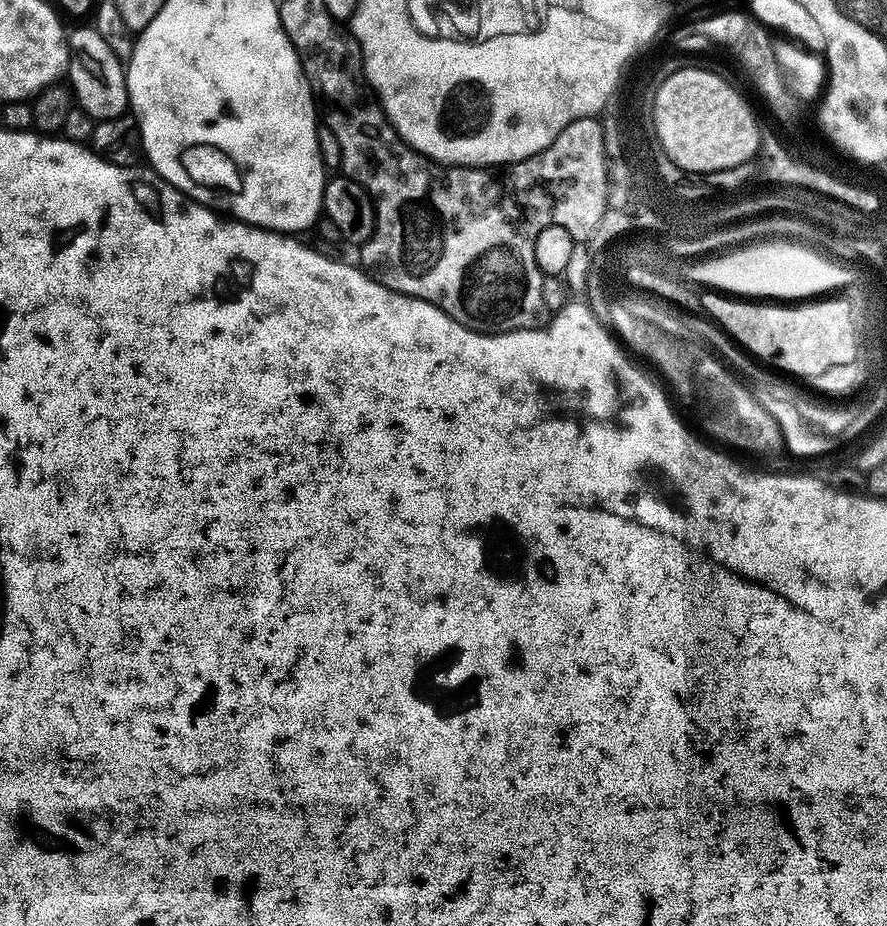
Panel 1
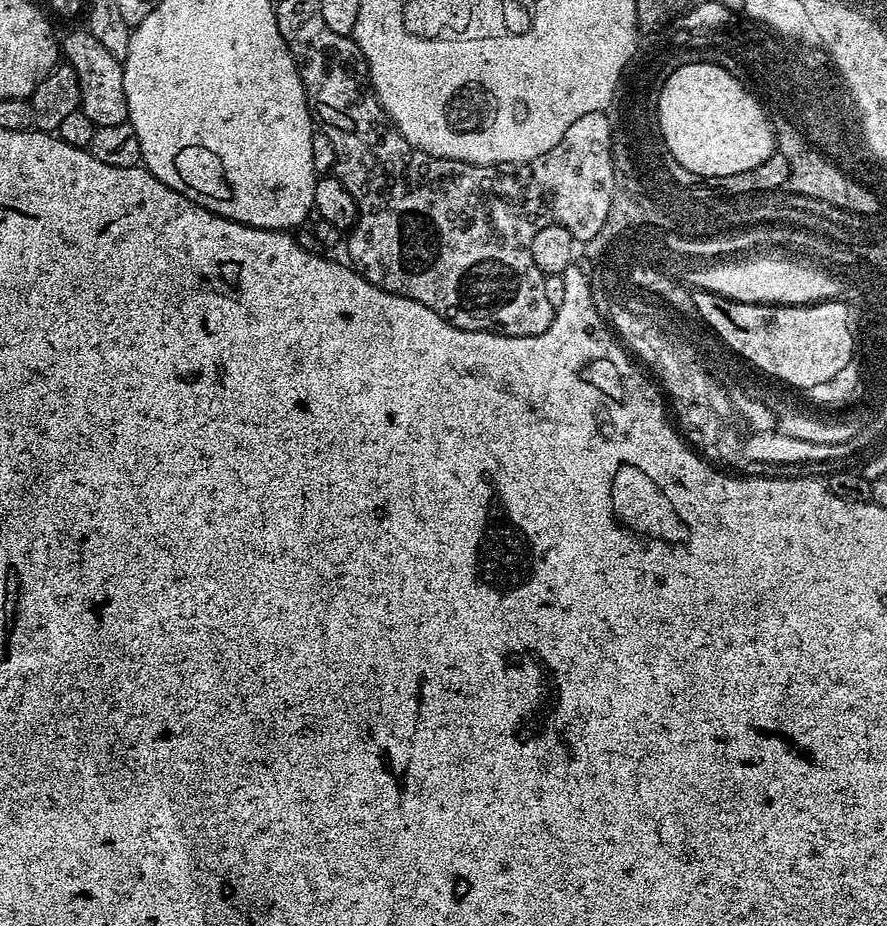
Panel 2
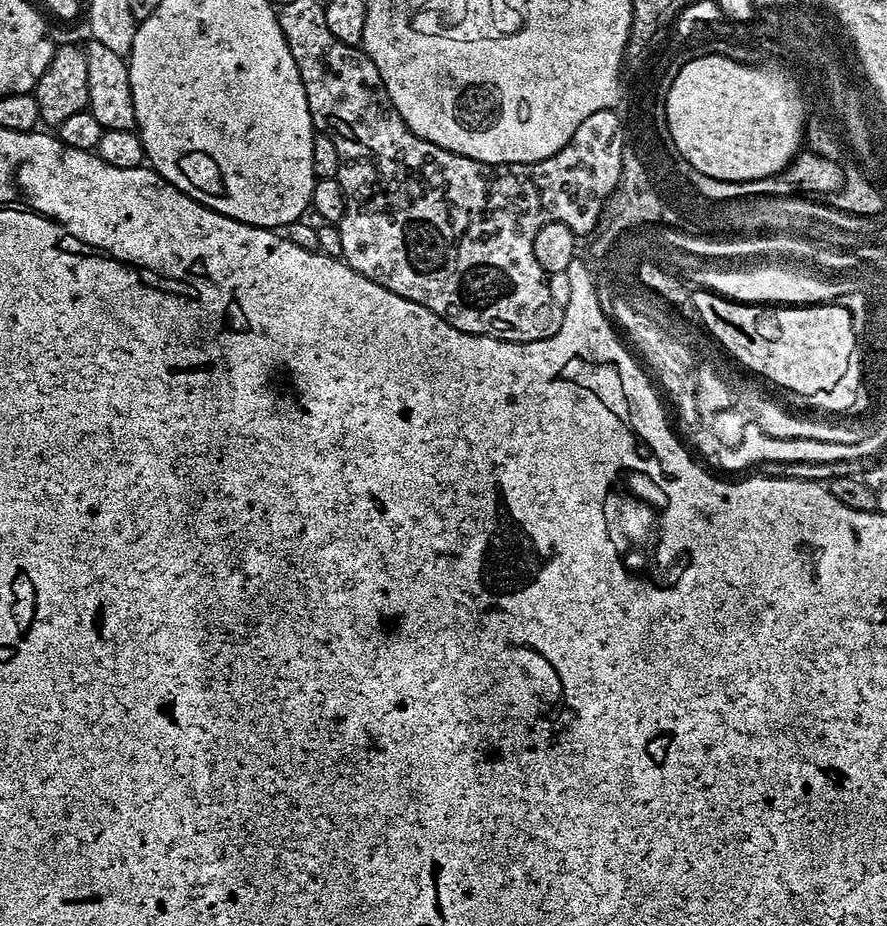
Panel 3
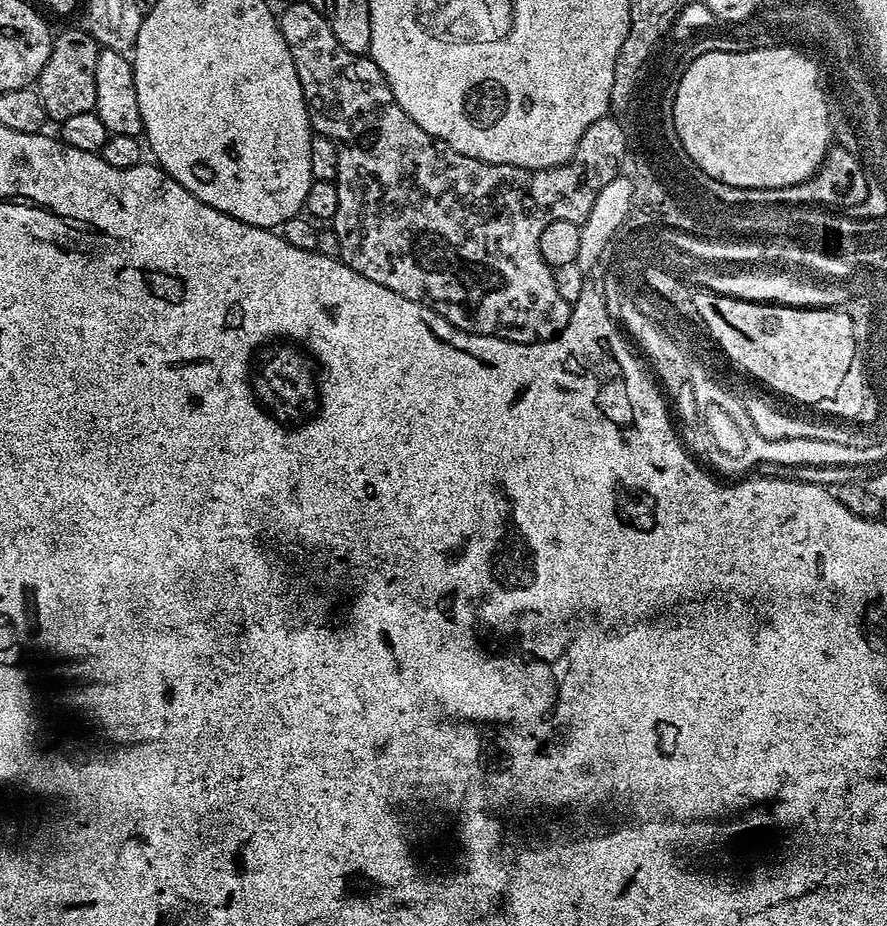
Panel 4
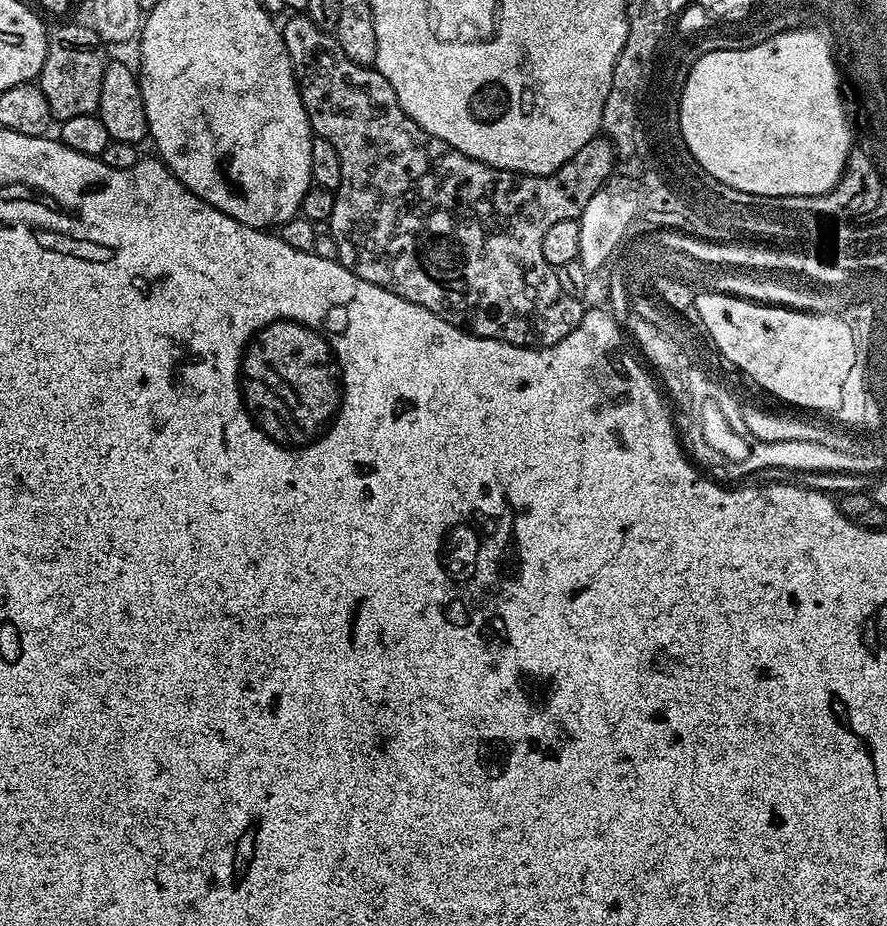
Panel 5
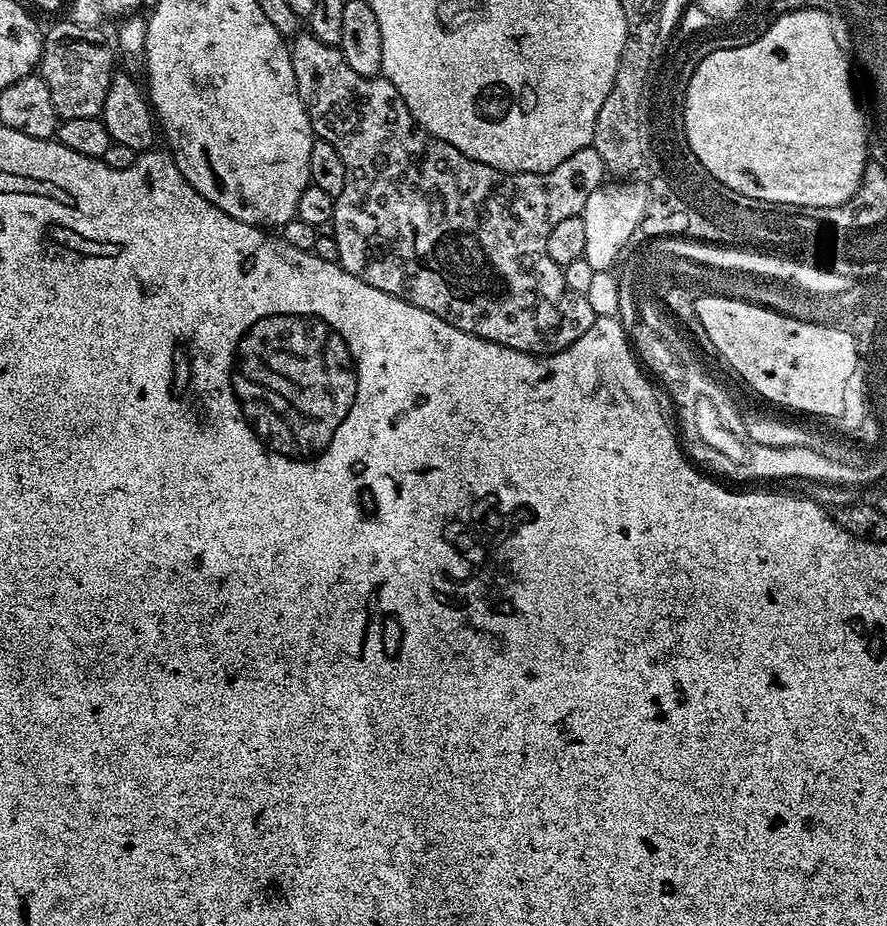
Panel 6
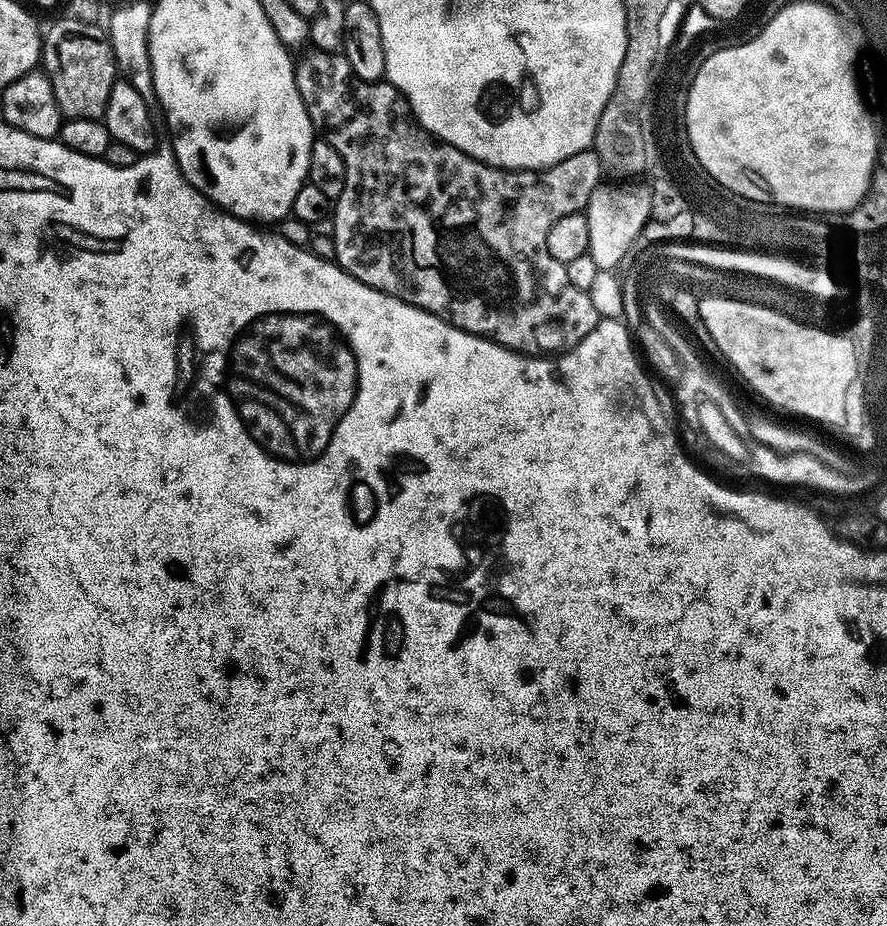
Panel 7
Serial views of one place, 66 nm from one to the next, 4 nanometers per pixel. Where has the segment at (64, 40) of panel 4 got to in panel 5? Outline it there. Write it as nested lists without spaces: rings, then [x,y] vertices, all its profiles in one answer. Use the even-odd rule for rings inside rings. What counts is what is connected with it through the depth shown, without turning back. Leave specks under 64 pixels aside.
[[[64,24],[56,29],[53,27],[48,38],[46,62],[42,62],[38,83],[42,94],[46,94],[46,102],[50,102],[52,118],[56,122],[79,118],[82,114],[96,114],[100,110],[102,74],[106,74],[110,53],[107,52],[109,49],[106,47],[106,41],[97,34],[95,28],[84,24]]]

